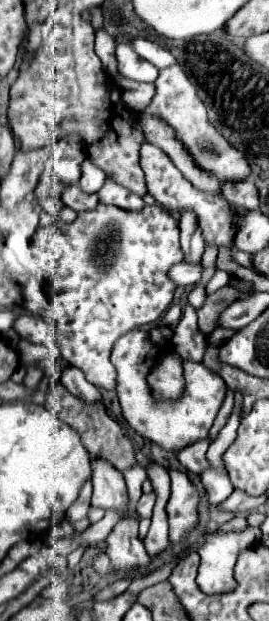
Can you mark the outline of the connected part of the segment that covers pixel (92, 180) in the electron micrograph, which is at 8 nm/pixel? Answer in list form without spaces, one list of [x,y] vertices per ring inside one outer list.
[[[86,157],[82,161],[82,177],[78,181],[78,185],[80,185],[82,191],[86,191],[86,193],[100,191],[102,183],[104,183],[104,177],[106,177],[106,173],[100,171],[98,165],[94,165],[94,161],[90,157]]]

